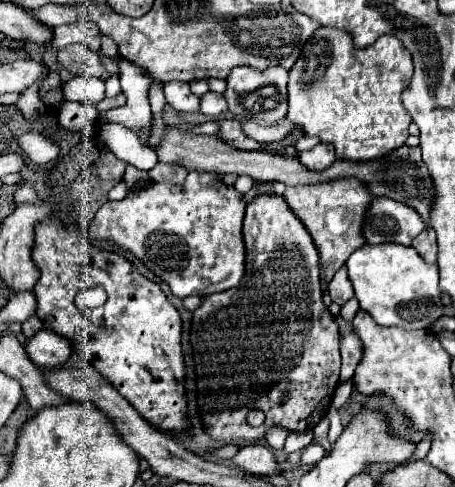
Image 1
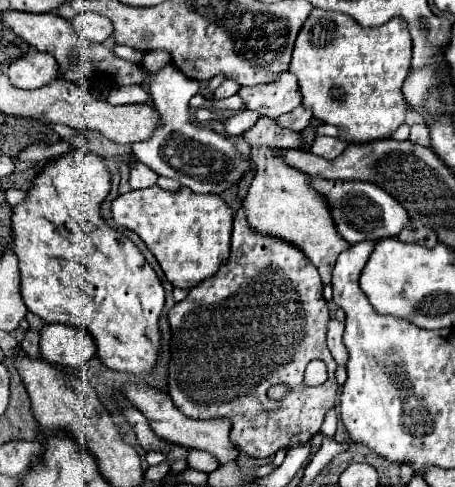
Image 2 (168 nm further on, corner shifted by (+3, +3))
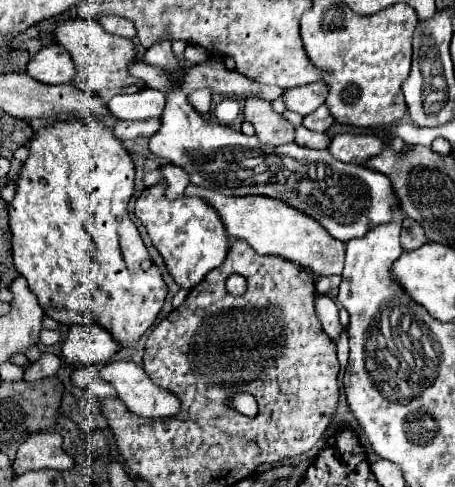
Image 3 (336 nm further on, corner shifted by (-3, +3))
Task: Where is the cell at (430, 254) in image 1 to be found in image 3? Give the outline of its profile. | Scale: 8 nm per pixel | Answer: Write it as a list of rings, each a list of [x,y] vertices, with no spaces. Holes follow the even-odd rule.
[[[406,217],[404,223],[402,223],[402,237],[400,237],[400,241],[402,241],[404,249],[416,249],[416,247],[422,247],[428,239],[426,239],[424,229],[420,227],[420,223],[416,223],[414,219]]]

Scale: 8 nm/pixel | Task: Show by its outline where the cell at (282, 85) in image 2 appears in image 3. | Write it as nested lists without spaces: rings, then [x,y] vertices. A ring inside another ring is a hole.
[[[318,81],[318,83],[306,85],[306,87],[288,89],[282,99],[290,111],[308,115],[326,101],[326,95],[328,95],[328,85],[324,81]]]

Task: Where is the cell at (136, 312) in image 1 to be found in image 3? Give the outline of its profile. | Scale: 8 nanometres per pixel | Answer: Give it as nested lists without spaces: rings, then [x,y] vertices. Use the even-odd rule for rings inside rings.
[[[96,117],[56,121],[36,131],[28,149],[30,155],[22,163],[16,181],[16,195],[8,205],[14,267],[26,277],[44,315],[68,327],[74,323],[98,323],[110,331],[120,345],[136,343],[162,309],[166,285],[158,267],[150,261],[128,213],[136,177],[130,153],[124,143],[108,131],[106,123]]]

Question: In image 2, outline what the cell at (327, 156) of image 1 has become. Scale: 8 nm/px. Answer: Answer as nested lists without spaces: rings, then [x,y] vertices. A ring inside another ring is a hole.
[[[316,137],[310,151],[318,157],[324,157],[324,159],[334,159],[338,157],[344,149],[346,149],[348,143],[336,139],[336,137]]]

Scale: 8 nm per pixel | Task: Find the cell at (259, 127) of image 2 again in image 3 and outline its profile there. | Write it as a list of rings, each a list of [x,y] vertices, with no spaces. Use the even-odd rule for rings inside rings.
[[[298,125],[296,127],[296,143],[310,147],[310,149],[328,149],[330,137],[326,133],[316,133],[316,131],[306,129],[304,125]]]

